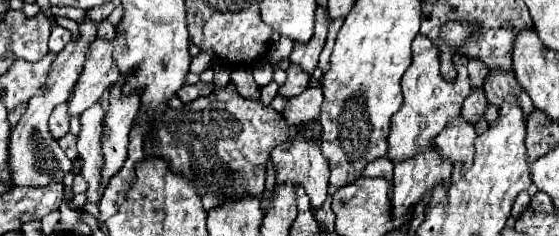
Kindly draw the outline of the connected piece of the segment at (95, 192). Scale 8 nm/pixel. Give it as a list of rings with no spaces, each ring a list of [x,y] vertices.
[[[96,103],[94,107],[86,109],[80,115],[80,123],[82,123],[82,131],[78,135],[78,153],[82,159],[82,171],[80,175],[84,177],[84,181],[88,183],[88,191],[86,191],[86,201],[98,205],[104,193],[104,185],[102,185],[102,123],[104,111],[100,107],[100,103]]]

